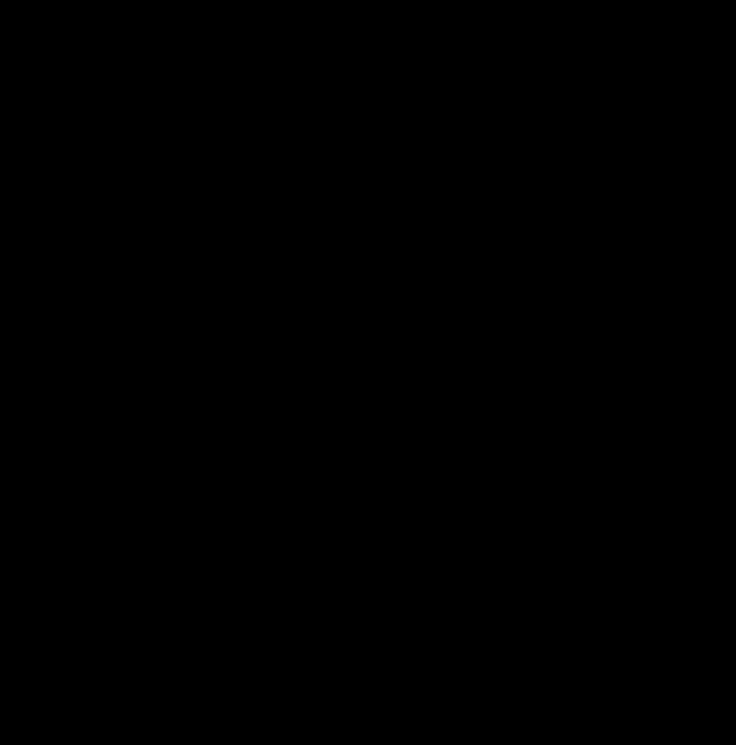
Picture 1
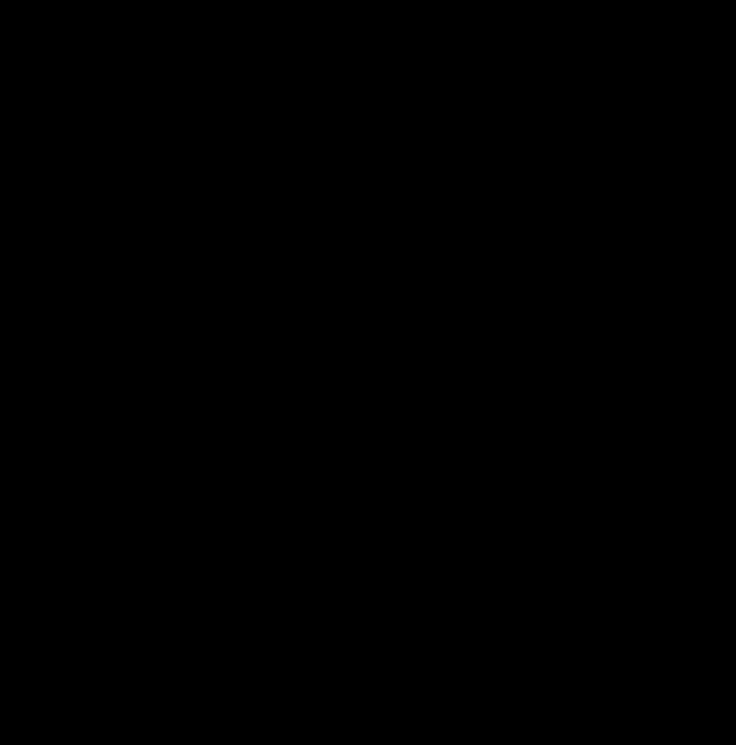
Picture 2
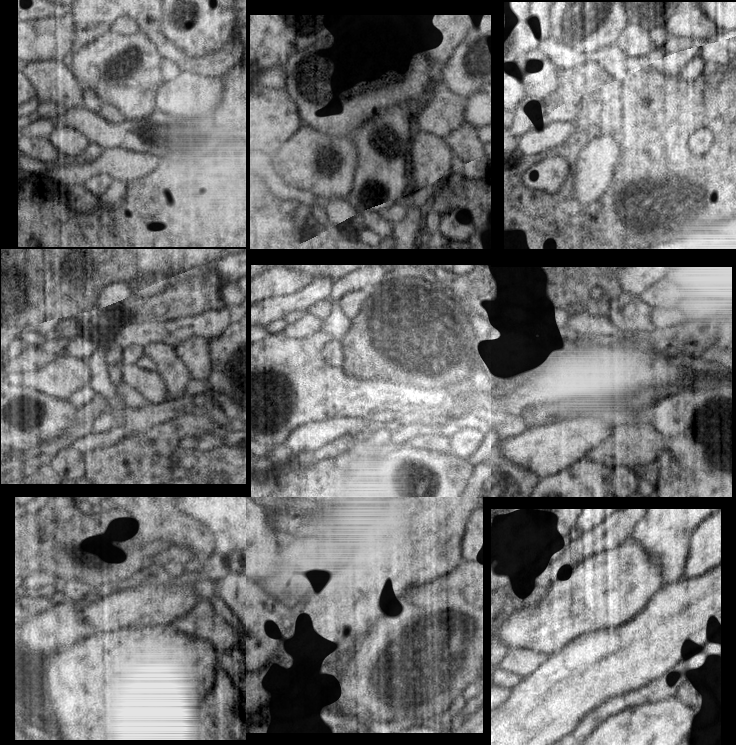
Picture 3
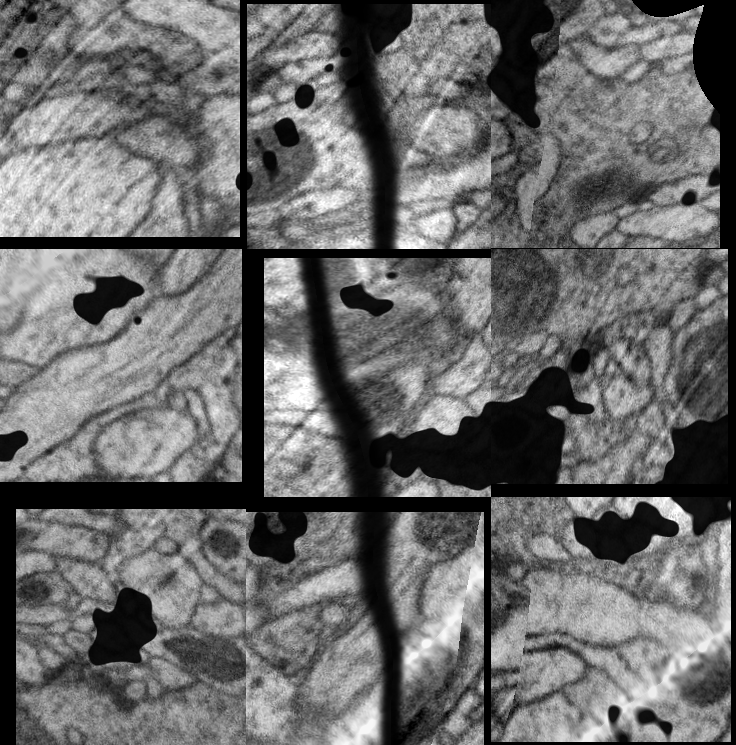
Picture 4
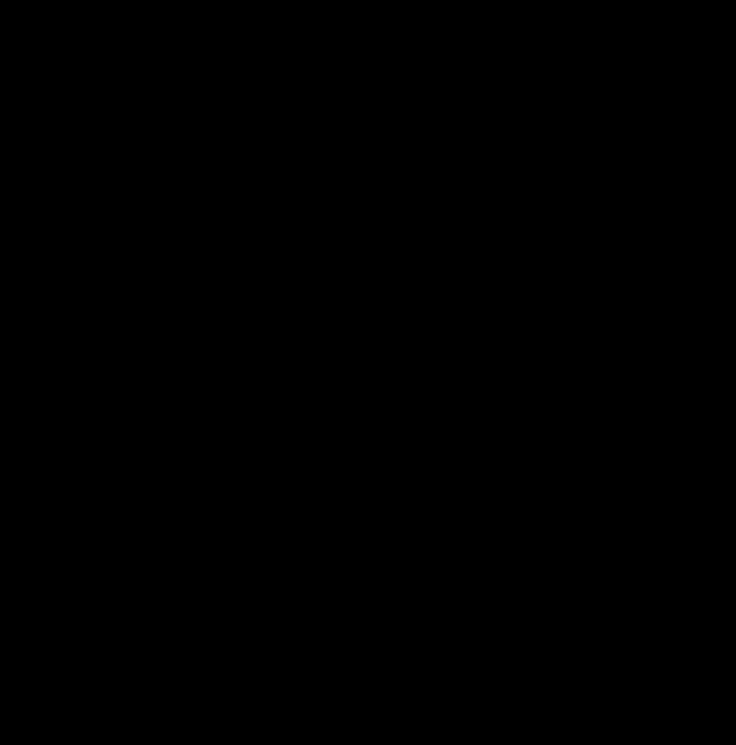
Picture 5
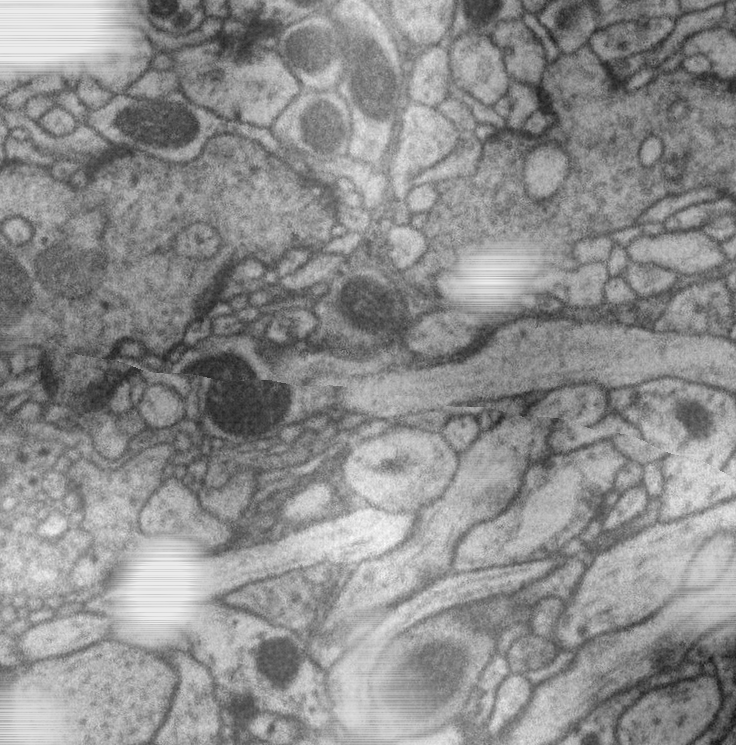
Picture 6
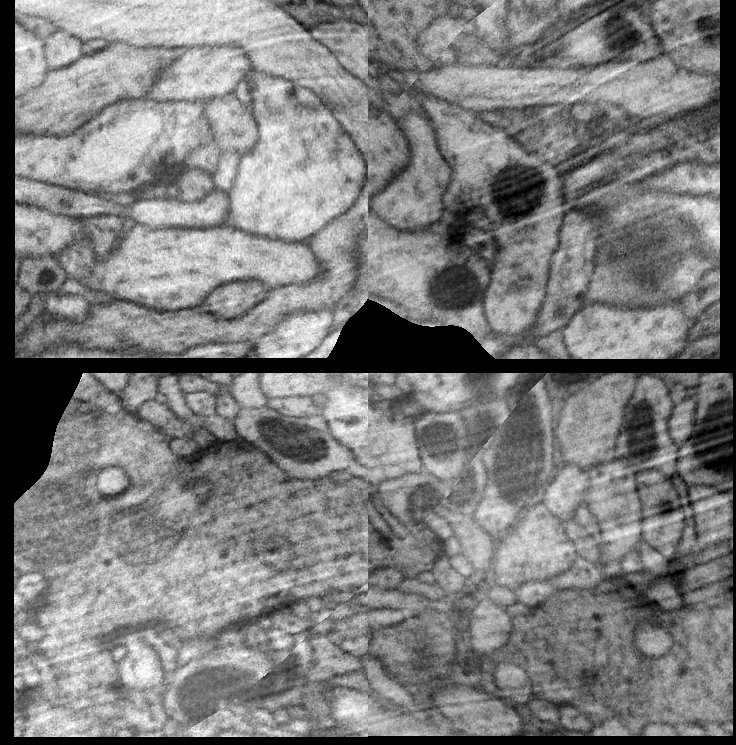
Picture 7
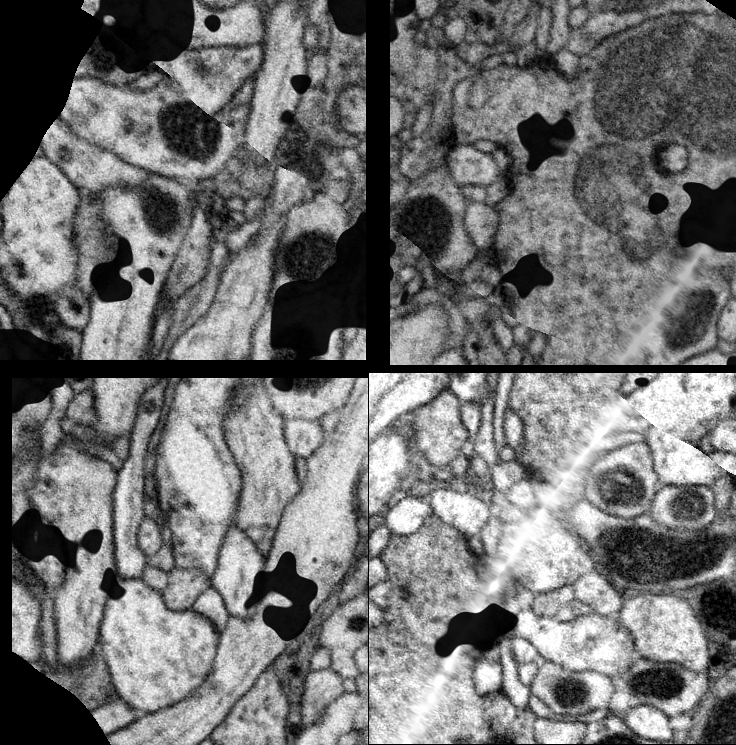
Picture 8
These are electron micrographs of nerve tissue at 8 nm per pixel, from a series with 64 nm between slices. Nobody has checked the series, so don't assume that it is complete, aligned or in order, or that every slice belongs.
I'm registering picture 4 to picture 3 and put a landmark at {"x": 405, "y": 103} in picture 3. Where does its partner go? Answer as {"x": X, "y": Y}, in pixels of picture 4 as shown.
{"x": 430, "y": 371}

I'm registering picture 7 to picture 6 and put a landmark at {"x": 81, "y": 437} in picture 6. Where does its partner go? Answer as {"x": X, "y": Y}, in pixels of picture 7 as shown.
{"x": 50, "y": 666}

